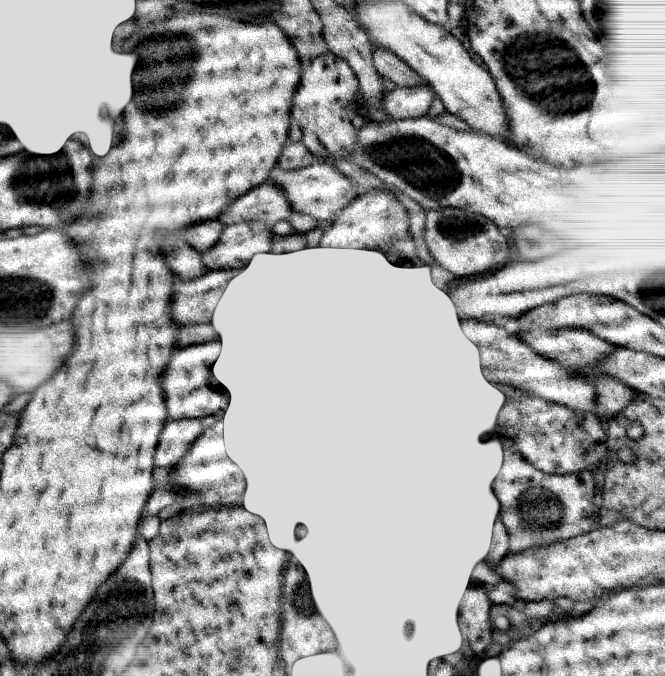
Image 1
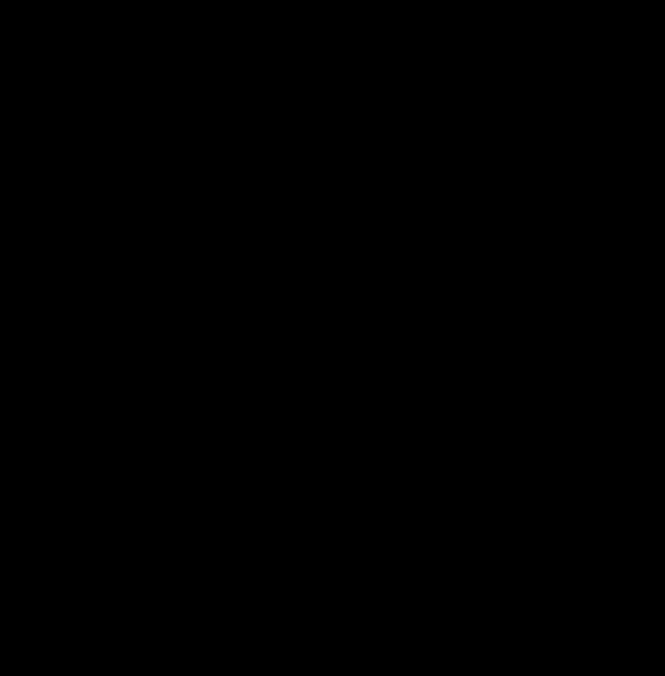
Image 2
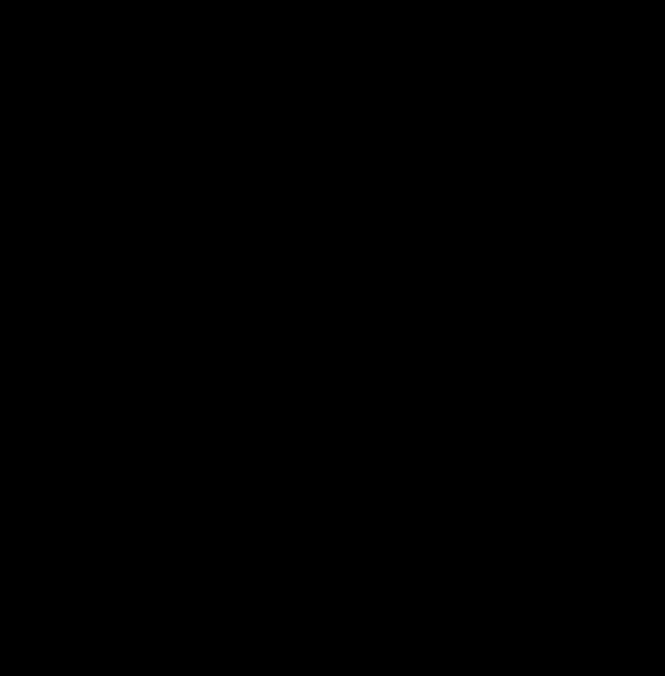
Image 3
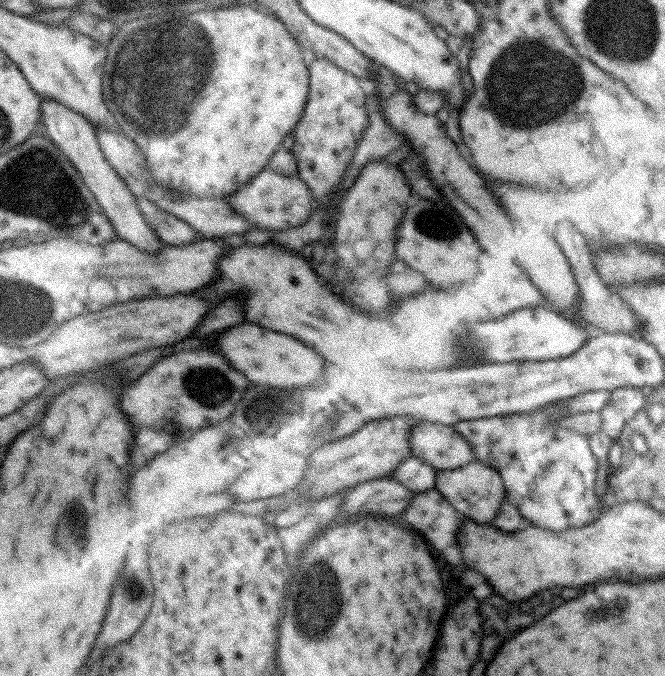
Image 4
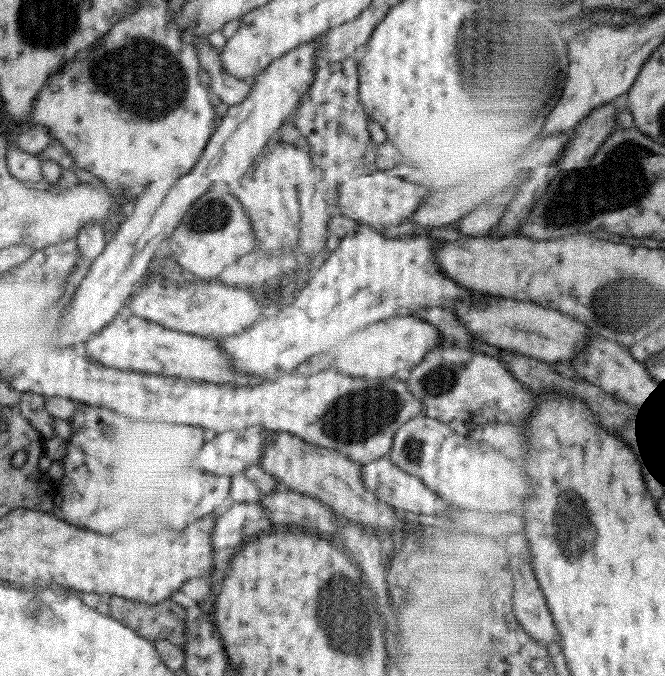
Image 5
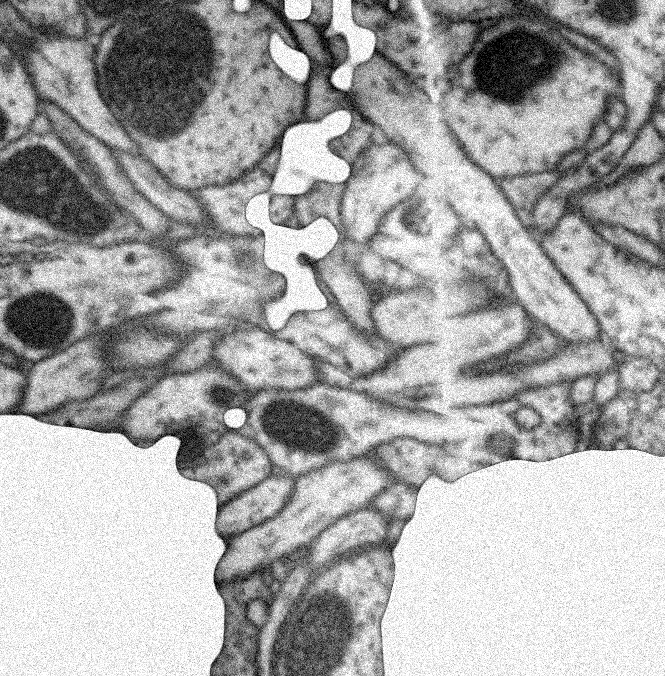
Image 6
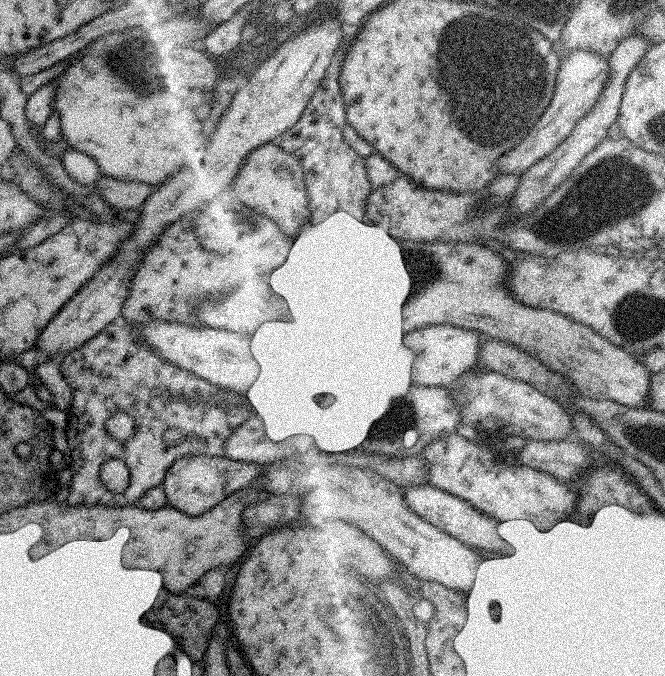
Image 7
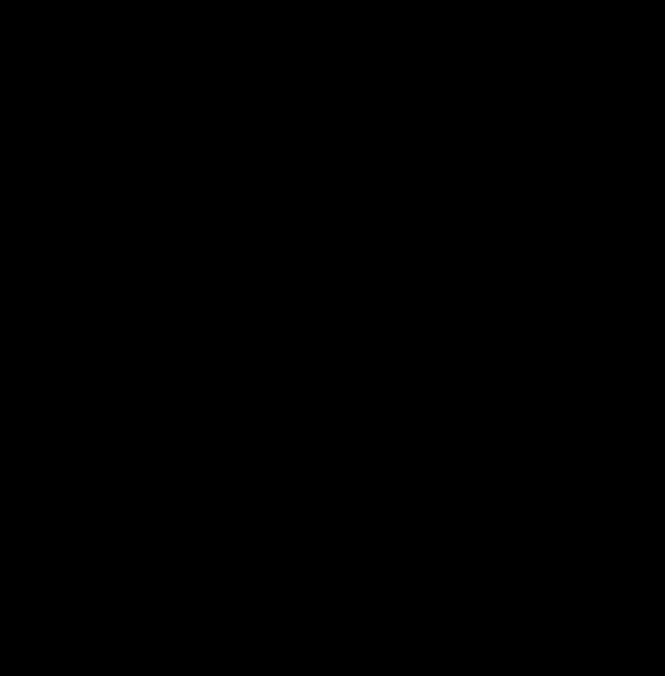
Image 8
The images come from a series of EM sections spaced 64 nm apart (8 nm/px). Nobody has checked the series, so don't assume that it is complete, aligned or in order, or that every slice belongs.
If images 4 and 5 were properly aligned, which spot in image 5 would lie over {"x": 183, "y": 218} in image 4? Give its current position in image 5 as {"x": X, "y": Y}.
{"x": 459, "y": 212}

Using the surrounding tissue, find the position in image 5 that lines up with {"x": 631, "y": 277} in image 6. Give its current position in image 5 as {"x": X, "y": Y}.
{"x": 6, "y": 292}

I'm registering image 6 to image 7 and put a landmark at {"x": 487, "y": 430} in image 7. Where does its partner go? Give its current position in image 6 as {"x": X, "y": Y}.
{"x": 194, "y": 433}

